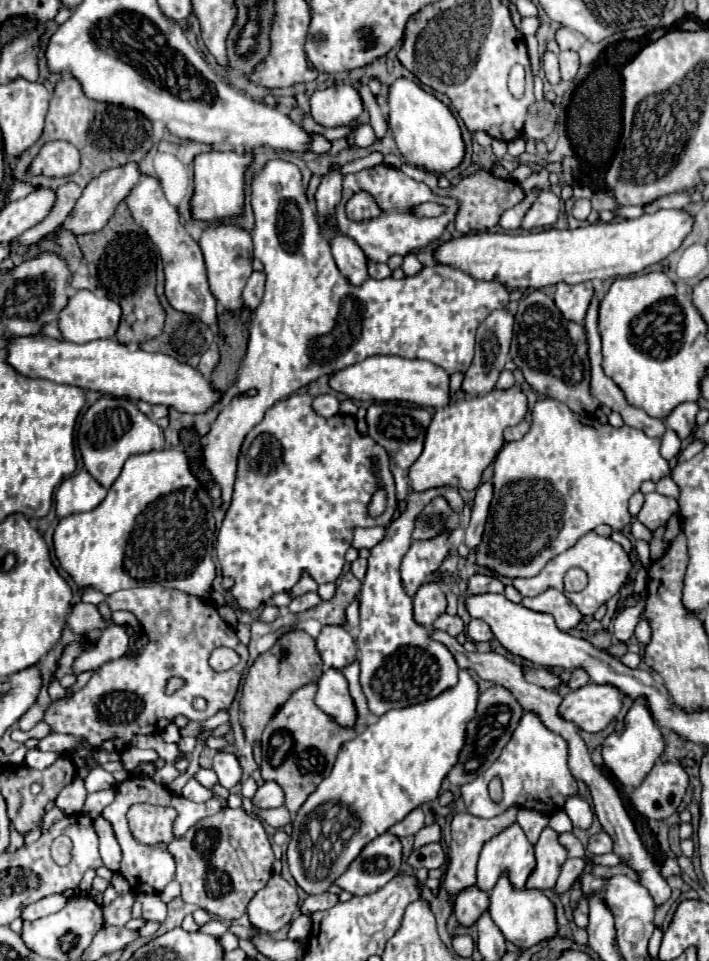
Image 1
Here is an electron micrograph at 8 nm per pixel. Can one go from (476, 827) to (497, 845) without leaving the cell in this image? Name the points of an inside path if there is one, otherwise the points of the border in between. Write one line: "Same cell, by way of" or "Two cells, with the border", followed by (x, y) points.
Two cells, with the border (476, 885), (477, 865), (484, 844), (492, 836), (499, 834), (505, 827), (510, 826), (510, 824), (516, 821)

